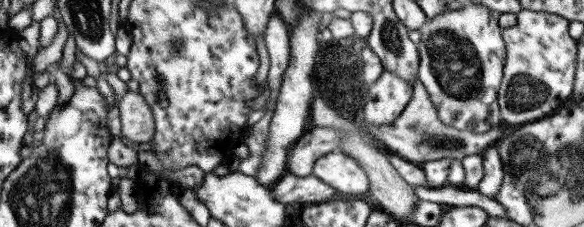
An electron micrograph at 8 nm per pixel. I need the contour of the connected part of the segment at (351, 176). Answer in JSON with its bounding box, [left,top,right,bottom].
[310,150,368,197]

